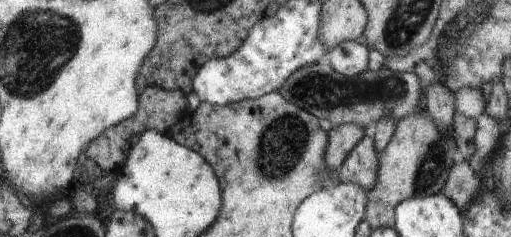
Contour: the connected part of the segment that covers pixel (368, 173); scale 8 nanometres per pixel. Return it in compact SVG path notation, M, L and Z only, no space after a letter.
M364 135L348 153L336 177L341 183L354 183L370 192L377 181L378 159L373 139Z

